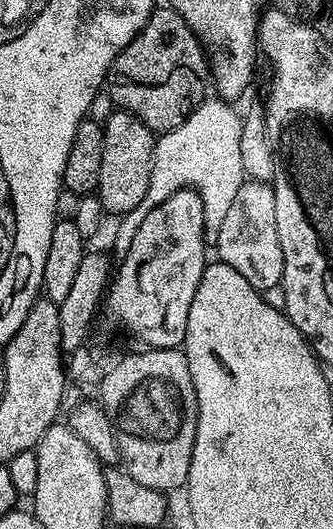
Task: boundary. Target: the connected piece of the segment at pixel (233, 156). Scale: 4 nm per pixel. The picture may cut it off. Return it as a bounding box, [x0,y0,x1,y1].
[114,99,244,259]

